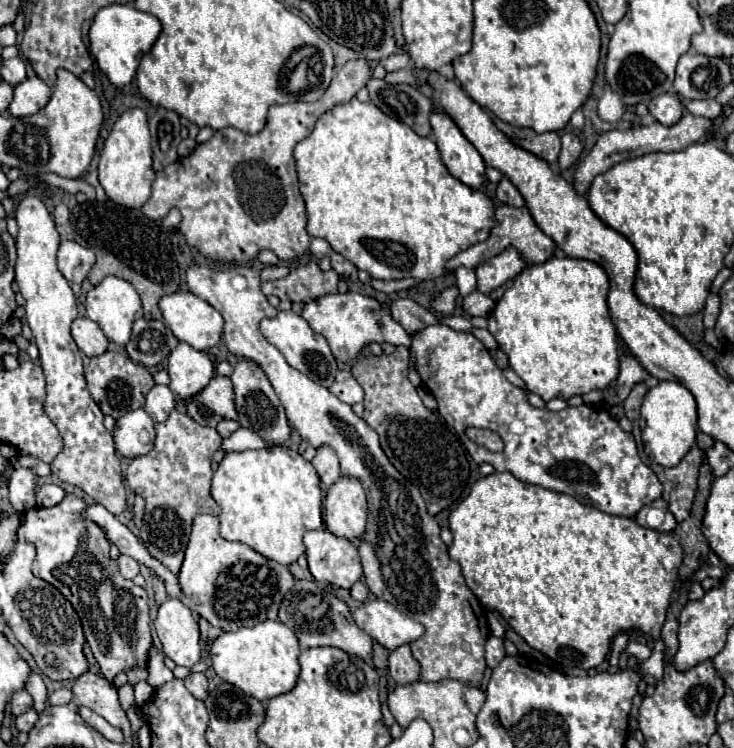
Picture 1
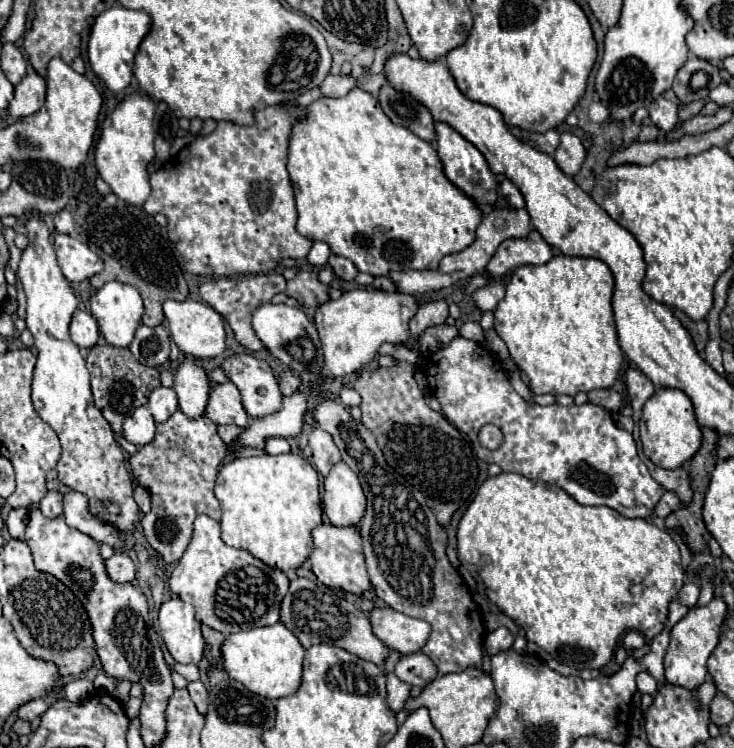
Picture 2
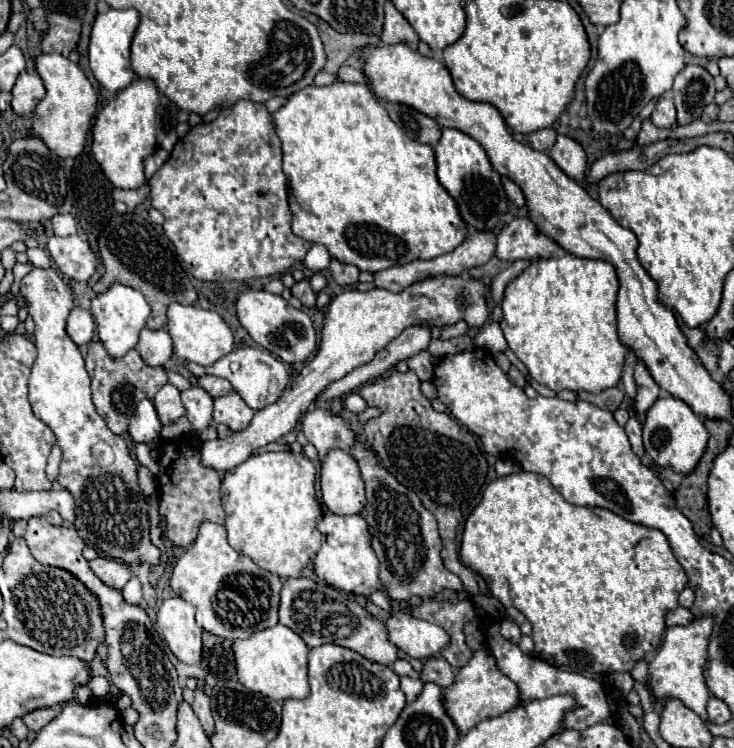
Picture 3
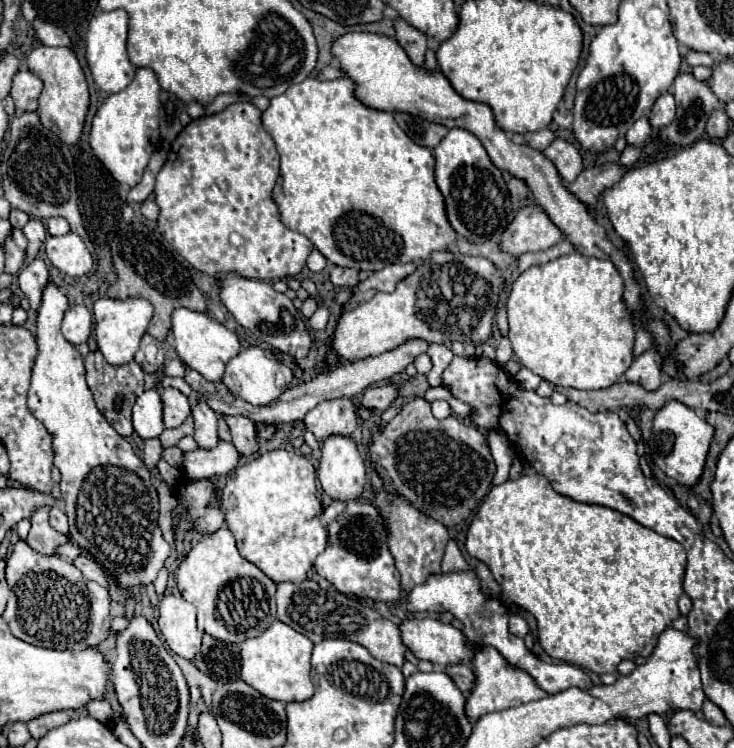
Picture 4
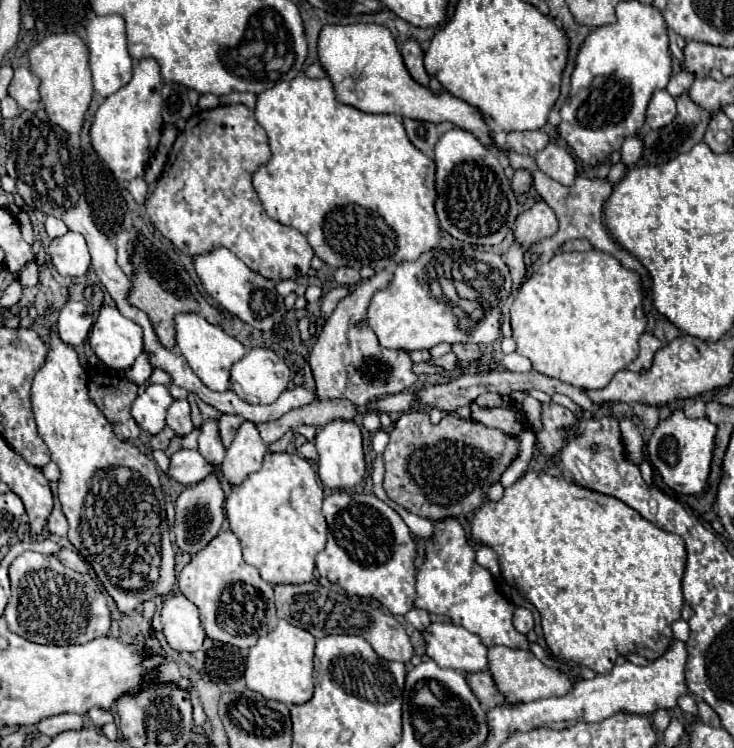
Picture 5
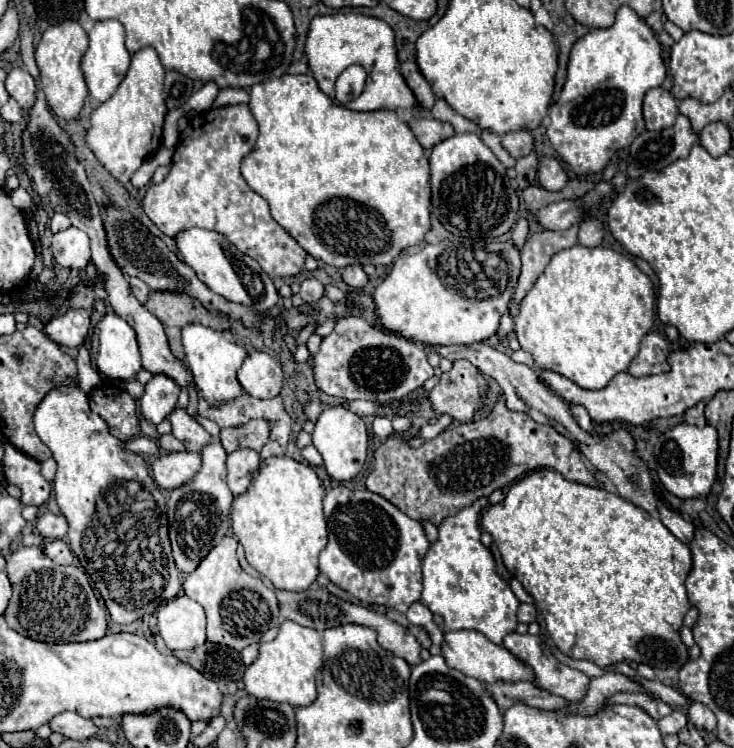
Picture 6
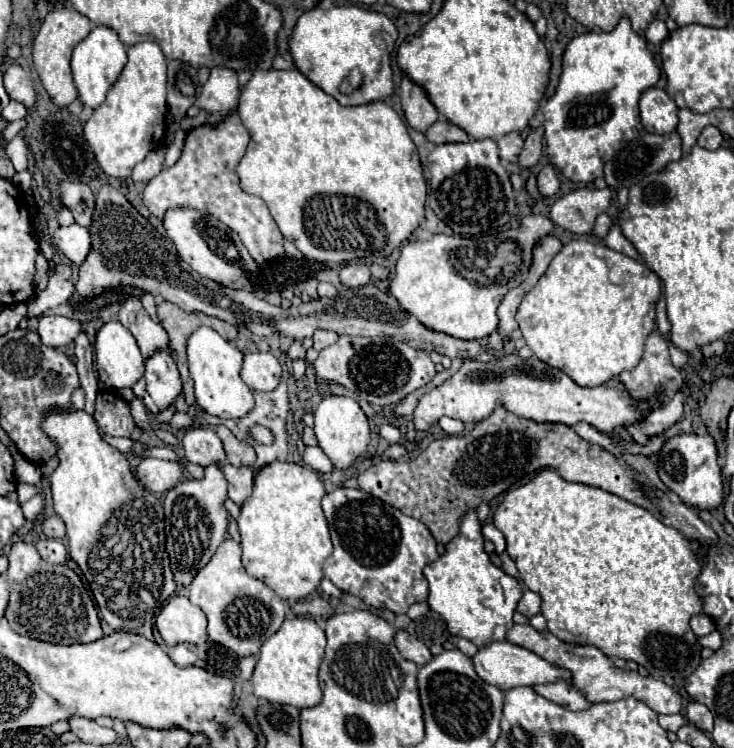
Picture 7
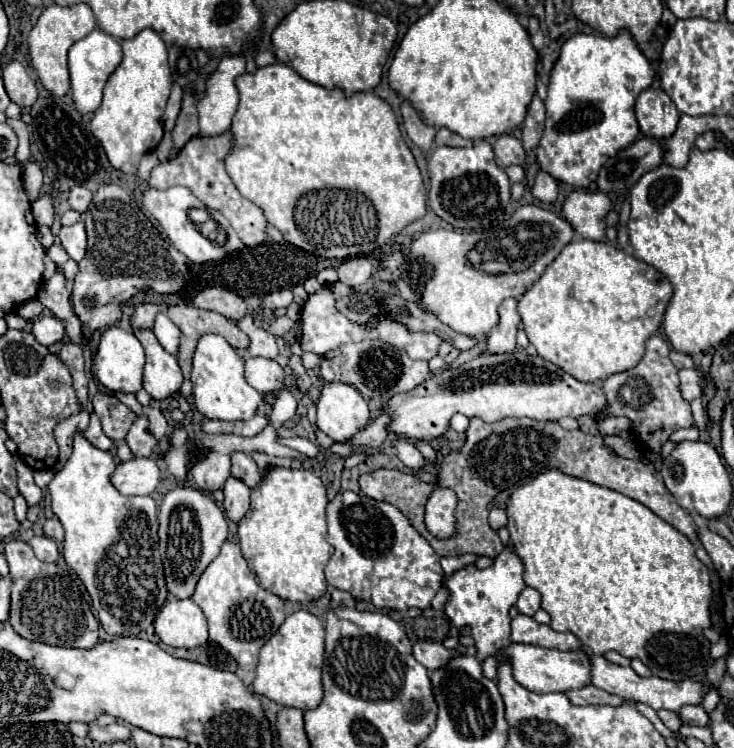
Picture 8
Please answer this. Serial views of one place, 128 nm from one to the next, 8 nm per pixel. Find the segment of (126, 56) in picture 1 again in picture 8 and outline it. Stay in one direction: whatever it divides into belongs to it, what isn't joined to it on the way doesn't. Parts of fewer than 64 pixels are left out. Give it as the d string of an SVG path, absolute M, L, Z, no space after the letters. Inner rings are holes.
M94 28L86 38L72 44L68 50L68 68L70 68L70 82L72 82L72 98L80 112L94 112L102 102L102 90L110 74L122 62L122 46L120 42L106 34L100 28Z

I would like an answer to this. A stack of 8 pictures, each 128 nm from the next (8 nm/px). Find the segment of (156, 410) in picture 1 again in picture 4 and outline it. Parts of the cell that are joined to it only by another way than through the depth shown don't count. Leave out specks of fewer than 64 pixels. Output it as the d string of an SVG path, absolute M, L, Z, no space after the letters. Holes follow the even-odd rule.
M164 388L160 392L160 396L162 396L162 404L164 404L164 426L166 428L180 426L190 414L188 396L184 396L176 388Z

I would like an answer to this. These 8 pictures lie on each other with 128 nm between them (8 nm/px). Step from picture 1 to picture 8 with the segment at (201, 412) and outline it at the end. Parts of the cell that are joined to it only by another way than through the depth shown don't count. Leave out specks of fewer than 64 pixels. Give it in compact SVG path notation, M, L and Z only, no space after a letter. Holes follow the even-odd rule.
M230 476L224 484L224 512L232 522L240 522L250 508L250 488L240 480Z

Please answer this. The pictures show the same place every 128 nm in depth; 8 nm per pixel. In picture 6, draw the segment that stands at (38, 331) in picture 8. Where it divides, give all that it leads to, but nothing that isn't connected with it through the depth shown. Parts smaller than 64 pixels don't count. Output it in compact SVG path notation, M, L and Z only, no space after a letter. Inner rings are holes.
M68 308L64 314L52 318L44 326L44 334L52 342L68 348L80 346L86 340L88 330L90 330L90 314L84 308Z

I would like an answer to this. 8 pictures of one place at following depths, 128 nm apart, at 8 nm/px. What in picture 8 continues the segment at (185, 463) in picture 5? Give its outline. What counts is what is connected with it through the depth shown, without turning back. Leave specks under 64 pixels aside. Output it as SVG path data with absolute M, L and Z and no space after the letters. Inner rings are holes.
M134 458L130 462L120 462L112 474L112 484L124 496L144 496L156 492L160 486L162 474L158 464L152 458Z

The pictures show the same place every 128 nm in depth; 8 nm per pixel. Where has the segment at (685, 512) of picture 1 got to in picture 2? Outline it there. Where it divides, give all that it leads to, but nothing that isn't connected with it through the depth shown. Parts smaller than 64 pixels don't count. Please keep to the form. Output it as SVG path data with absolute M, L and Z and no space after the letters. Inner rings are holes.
M638 448L638 456L640 456L642 462L648 466L652 478L654 478L654 480L660 480L662 486L664 486L666 490L674 492L674 494L680 498L682 506L688 506L688 504L692 502L690 474L688 474L688 470L686 470L684 466L674 468L674 470L664 470L664 468L660 468L660 466L654 466L654 464L652 464L644 454L642 454L642 448Z

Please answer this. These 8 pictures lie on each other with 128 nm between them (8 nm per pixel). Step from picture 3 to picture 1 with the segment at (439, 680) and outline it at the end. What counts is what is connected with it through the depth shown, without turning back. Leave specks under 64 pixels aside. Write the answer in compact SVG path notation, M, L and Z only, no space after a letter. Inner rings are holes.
M404 644L404 646L390 652L388 672L390 672L390 676L394 678L396 684L410 684L410 682L418 680L420 666L416 664L416 660L412 660L408 644Z

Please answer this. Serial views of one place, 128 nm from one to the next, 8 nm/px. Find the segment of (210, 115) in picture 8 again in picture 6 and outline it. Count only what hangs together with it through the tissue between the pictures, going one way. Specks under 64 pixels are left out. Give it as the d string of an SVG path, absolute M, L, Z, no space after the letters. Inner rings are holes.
M206 84L206 86L202 86L198 92L194 92L194 94L190 96L188 106L190 106L192 110L196 110L196 112L204 112L204 110L208 110L208 108L214 104L216 94L218 94L216 84Z

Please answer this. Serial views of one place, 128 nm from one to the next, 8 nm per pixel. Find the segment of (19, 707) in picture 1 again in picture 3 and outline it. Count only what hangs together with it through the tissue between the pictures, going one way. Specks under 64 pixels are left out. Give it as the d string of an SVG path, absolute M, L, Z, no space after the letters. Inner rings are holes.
M50 706L50 708L38 708L38 710L32 710L32 712L28 712L22 720L24 720L24 724L30 728L30 730L34 730L34 732L38 732L40 728L44 728L44 724L48 724L56 714L58 714L58 706Z

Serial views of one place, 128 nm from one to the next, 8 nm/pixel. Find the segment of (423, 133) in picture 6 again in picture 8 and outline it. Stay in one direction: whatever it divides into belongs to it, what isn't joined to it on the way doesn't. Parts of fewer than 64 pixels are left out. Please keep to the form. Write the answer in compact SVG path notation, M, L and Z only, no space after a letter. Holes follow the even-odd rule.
M438 128L436 136L434 136L434 144L436 146L470 146L472 142L464 140L456 132L450 132L448 128Z

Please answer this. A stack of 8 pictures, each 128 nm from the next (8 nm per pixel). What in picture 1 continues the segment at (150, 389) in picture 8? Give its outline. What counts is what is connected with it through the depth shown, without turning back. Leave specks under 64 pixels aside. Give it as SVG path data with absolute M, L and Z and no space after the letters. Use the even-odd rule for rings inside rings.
M134 410L116 420L114 426L114 446L116 452L124 458L146 456L154 448L154 422L142 410Z

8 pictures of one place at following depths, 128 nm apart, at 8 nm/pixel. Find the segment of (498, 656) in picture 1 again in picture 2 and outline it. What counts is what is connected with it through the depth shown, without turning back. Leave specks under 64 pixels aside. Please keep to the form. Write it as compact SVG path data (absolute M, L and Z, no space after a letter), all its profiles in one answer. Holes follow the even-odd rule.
M498 628L498 630L494 630L492 634L486 636L484 646L486 646L488 656L494 656L494 654L500 654L504 650L510 650L512 642L514 642L514 636L506 628Z

